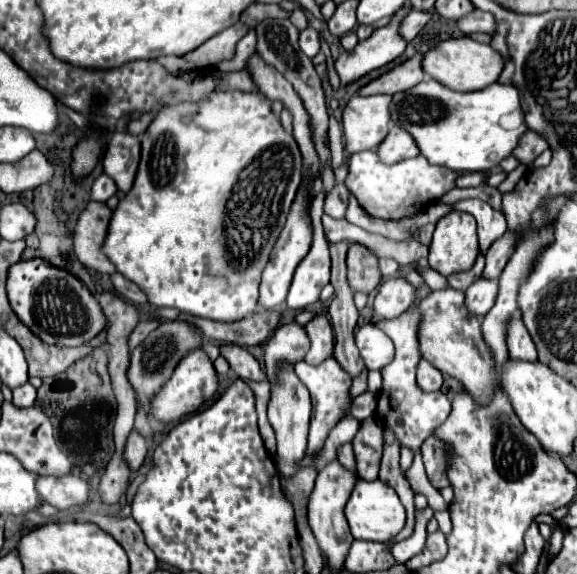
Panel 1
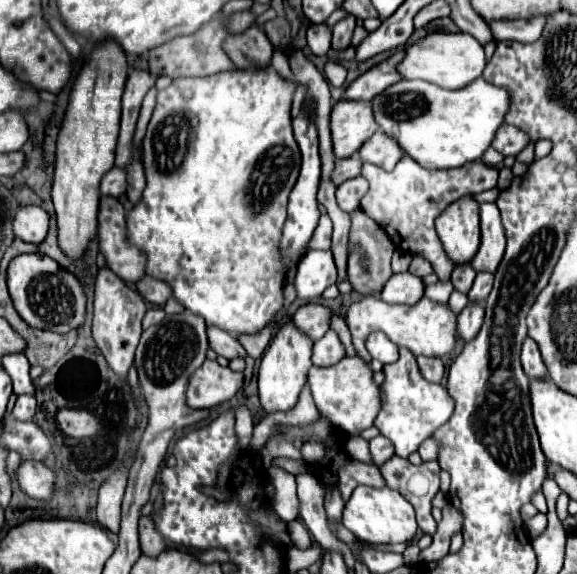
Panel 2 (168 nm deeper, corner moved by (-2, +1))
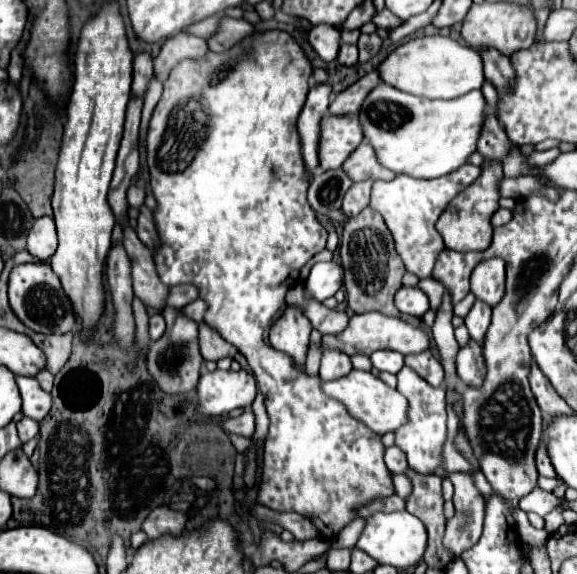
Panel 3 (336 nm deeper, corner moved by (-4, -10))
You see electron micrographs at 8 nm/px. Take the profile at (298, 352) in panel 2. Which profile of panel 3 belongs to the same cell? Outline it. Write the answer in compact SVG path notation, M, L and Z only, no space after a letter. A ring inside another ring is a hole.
M286 307L284 315L270 329L270 345L292 357L298 367L304 367L310 347L312 325L300 311Z

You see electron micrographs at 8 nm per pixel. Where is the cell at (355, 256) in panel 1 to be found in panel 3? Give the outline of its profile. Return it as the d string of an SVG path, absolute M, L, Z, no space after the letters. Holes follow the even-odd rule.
M366 207L360 215L350 217L344 225L344 235L340 241L340 257L344 267L344 287L348 307L354 313L380 311L384 315L400 315L394 307L394 295L402 287L404 263L394 251L392 235L380 213Z

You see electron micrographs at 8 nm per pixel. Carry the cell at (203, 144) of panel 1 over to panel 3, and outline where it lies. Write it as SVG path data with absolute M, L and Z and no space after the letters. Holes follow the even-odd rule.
M284 31L256 33L256 35L252 35L252 39L244 39L244 43L240 43L240 47L234 47L232 51L226 51L224 55L216 55L216 53L208 51L206 59L202 59L202 61L186 59L172 69L168 81L164 83L162 99L158 101L158 105L152 113L150 129L148 129L148 169L150 169L150 177L152 177L152 181L150 181L152 193L158 203L158 207L154 211L154 223L156 223L156 231L160 237L160 243L152 251L152 257L156 263L156 273L164 285L168 285L168 287L174 287L180 283L196 285L200 299L206 301L206 305L208 305L204 323L208 327L216 329L220 335L224 335L224 339L228 343L232 343L248 359L248 365L256 375L258 387L264 393L264 403L266 403L268 417L270 417L270 431L268 431L268 437L264 443L264 461L262 461L264 473L262 473L262 485L258 491L258 503L274 509L274 511L296 511L296 513L308 517L318 527L320 535L324 539L332 541L342 531L342 527L352 521L356 507L366 505L378 497L394 495L394 487L392 487L390 473L384 467L384 459L382 459L384 445L380 441L380 435L372 435L372 431L368 431L368 427L360 427L360 423L356 423L356 419L352 419L348 415L348 411L344 411L342 403L328 399L320 391L318 377L308 377L304 371L296 371L296 367L292 367L292 361L288 359L288 355L274 351L274 347L270 347L264 341L264 331L272 325L272 319L276 317L276 313L286 307L284 297L286 297L288 289L298 283L298 273L300 273L302 265L326 247L326 237L328 237L326 229L316 221L316 215L306 201L308 183L304 183L304 161L300 157L300 139L298 139L298 131L296 131L296 119L304 107L308 89L310 89L310 75L312 75L310 61L304 57L300 45Z

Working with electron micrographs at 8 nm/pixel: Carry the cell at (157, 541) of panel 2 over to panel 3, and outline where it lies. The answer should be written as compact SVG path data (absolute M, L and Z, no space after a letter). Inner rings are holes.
M156 507L154 511L150 511L150 515L144 519L142 523L142 531L146 533L148 541L154 541L158 537L164 535L172 535L172 537L180 537L186 525L186 513L180 511L172 511L168 507Z

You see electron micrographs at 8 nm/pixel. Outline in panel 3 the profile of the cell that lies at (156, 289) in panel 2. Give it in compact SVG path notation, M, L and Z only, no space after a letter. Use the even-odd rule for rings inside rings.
M176 285L170 289L168 297L166 297L166 307L184 307L188 303L192 303L194 299L198 299L198 291L192 285Z

